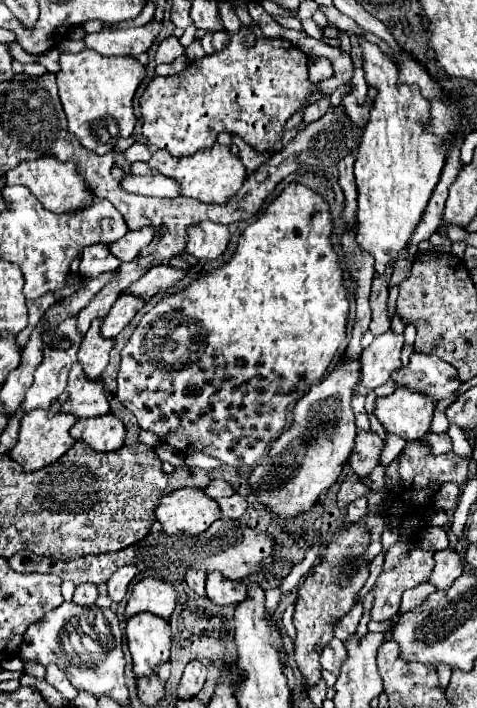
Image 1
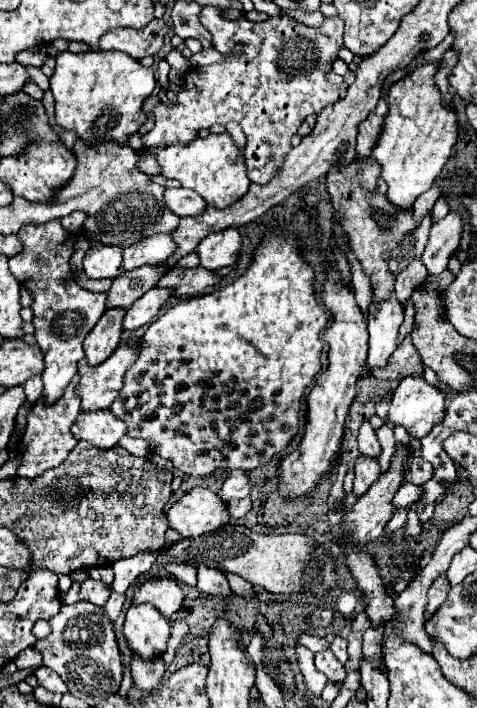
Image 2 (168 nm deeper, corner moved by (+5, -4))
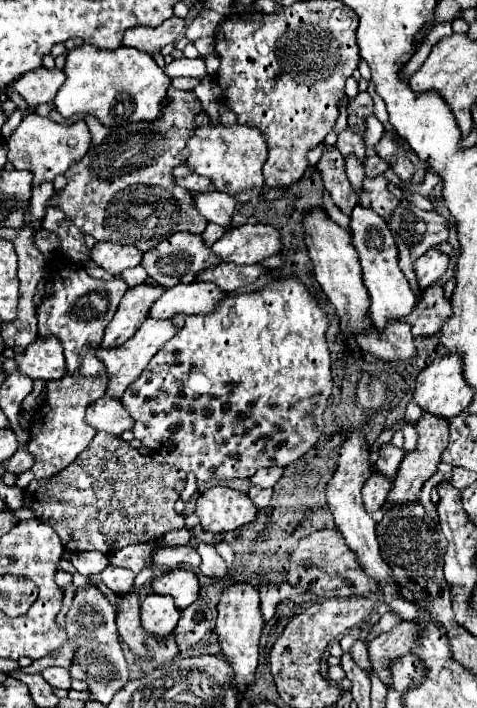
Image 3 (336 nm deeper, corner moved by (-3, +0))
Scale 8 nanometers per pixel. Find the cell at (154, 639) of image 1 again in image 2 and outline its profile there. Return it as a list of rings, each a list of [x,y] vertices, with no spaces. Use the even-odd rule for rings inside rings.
[[[150,603],[130,605],[124,621],[124,635],[132,653],[138,657],[158,657],[166,651],[170,621]]]

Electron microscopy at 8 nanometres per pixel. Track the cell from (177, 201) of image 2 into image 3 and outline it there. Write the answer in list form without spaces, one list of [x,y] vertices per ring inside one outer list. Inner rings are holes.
[[[218,191],[194,193],[194,205],[196,205],[198,213],[204,215],[210,223],[218,223],[222,227],[230,225],[230,217],[232,217],[234,209],[240,207],[234,201],[234,197],[230,197],[228,193],[218,193]]]

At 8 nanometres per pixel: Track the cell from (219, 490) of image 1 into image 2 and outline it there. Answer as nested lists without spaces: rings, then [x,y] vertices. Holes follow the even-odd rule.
[[[232,471],[222,489],[218,491],[218,495],[224,499],[224,501],[230,501],[230,499],[242,499],[246,495],[250,495],[250,479],[248,479],[248,473],[244,471]]]

